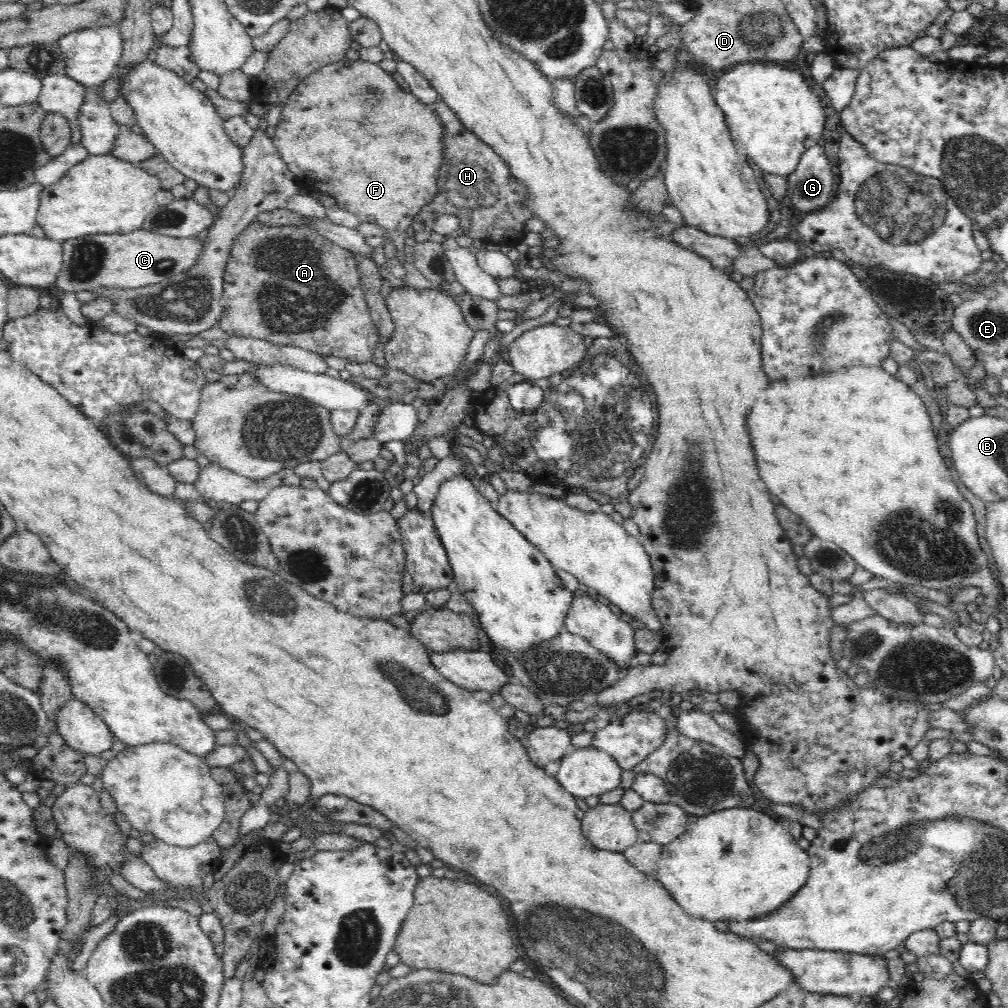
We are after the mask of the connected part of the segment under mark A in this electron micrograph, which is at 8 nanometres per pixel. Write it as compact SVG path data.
M252 221L234 241L223 279L223 314L218 325L230 337L261 339L359 364L373 358L381 339L364 299L358 259L312 227L268 226Z

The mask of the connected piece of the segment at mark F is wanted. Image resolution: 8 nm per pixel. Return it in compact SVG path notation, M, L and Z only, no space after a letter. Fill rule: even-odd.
M344 58L335 63L328 63L315 70L312 74L309 74L298 86L295 86L292 94L287 98L286 103L284 103L280 121L275 126L273 141L278 149L278 154L292 171L292 176L296 177L301 189L307 190L307 192L315 190L316 192L327 193L329 197L334 198L336 206L360 217L360 222L373 222L378 224L378 226L384 227L386 232L389 233L389 238L393 241L394 247L401 254L405 252L404 239L407 237L406 228L411 226L414 216L422 210L422 207L425 207L438 194L437 180L440 179L439 170L443 163L442 123L436 117L434 111L428 109L428 105L420 102L410 90L406 92L401 89L392 75L386 73L378 63L364 61L360 58L355 61ZM392 120L408 120L412 124L412 132L406 138L396 138L394 140L388 134L388 126L390 126Z

